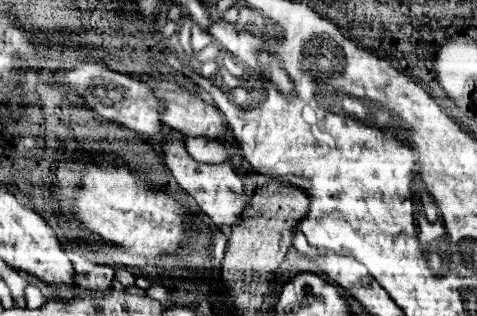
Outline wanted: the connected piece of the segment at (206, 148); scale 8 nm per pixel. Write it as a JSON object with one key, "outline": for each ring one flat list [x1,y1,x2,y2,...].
{"outline":[[186,137,185,146,192,158,200,163,218,164,226,161,228,157,222,145,206,138]]}

